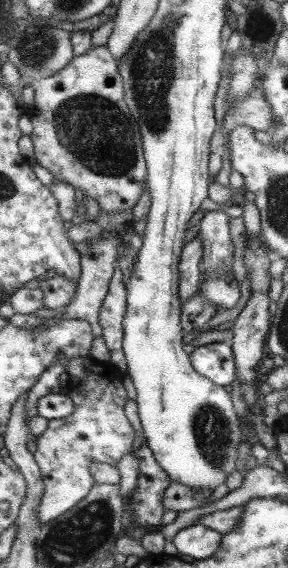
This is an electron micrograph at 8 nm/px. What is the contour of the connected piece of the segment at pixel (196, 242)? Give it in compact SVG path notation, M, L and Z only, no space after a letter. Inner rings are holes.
M196 237L184 245L184 252L179 262L179 295L184 301L199 293L203 277L200 267L202 257L203 244L200 238Z

